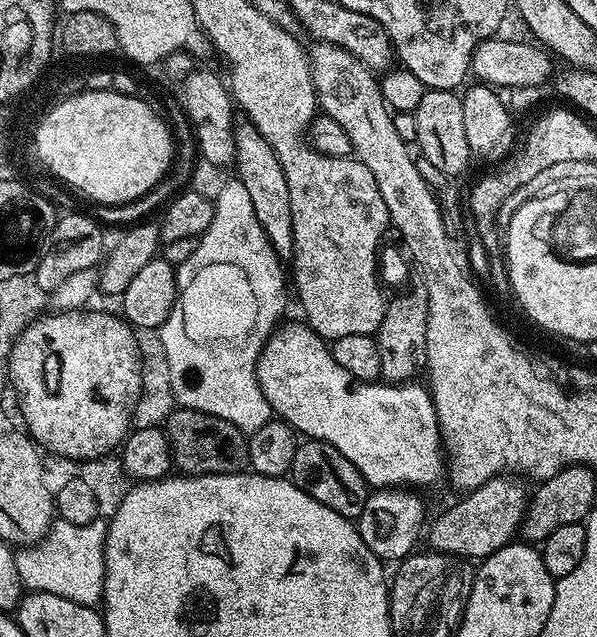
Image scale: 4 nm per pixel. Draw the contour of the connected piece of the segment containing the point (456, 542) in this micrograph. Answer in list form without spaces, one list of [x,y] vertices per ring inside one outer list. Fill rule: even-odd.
[[[497,476],[486,480],[481,486],[469,489],[465,493],[468,495],[461,502],[442,511],[433,522],[431,519],[430,529],[426,534],[426,542],[428,538],[432,545],[429,547],[433,551],[451,554],[461,560],[483,560],[513,541],[521,529],[530,498],[526,490],[524,494],[523,484],[512,478],[515,477]]]

